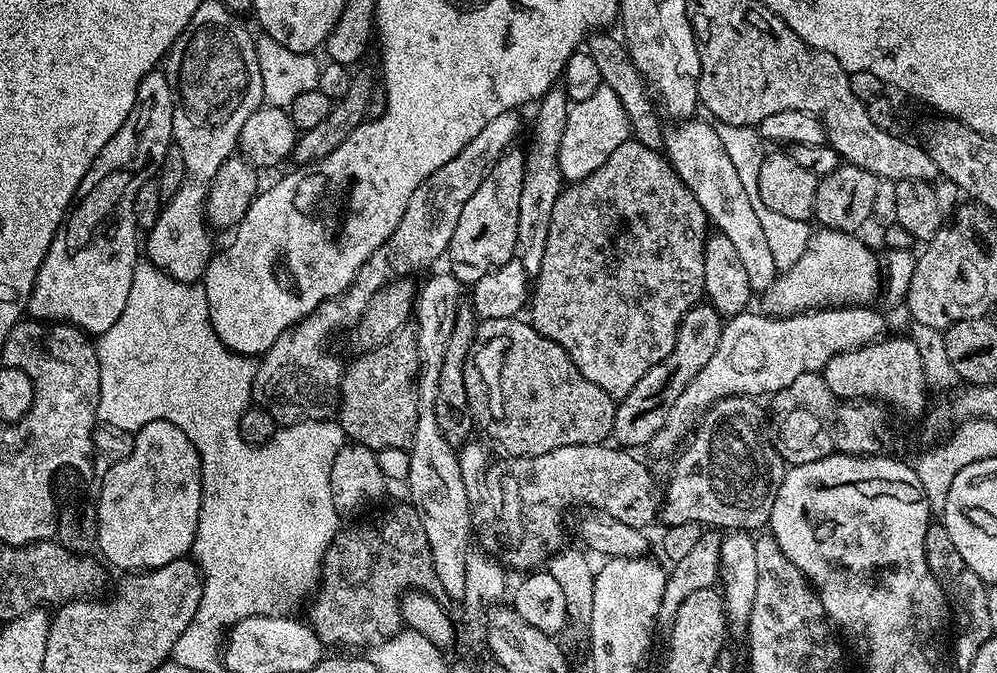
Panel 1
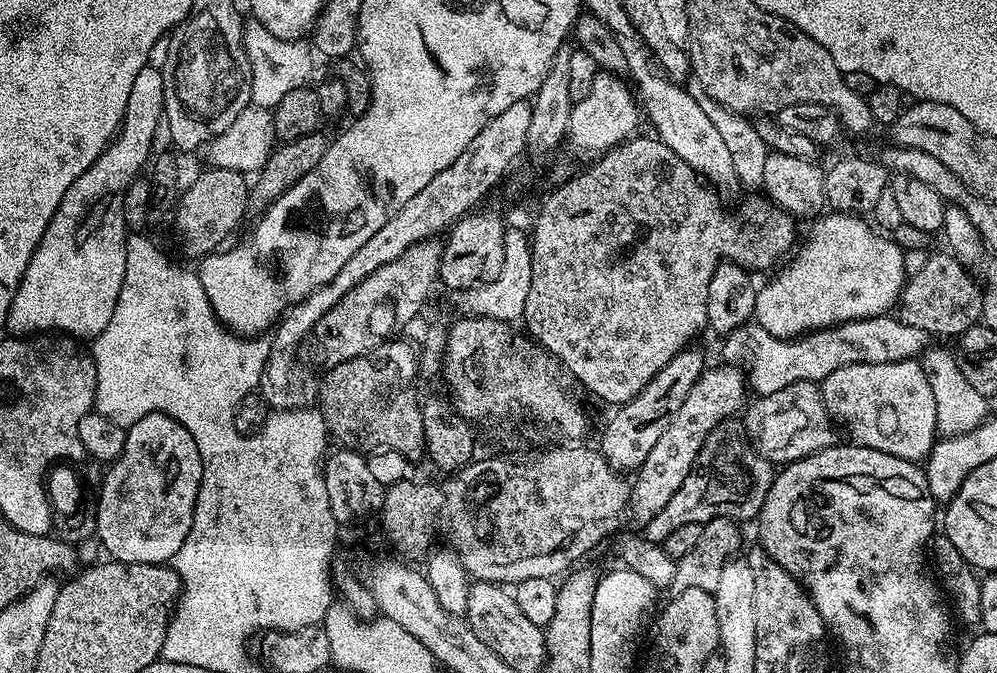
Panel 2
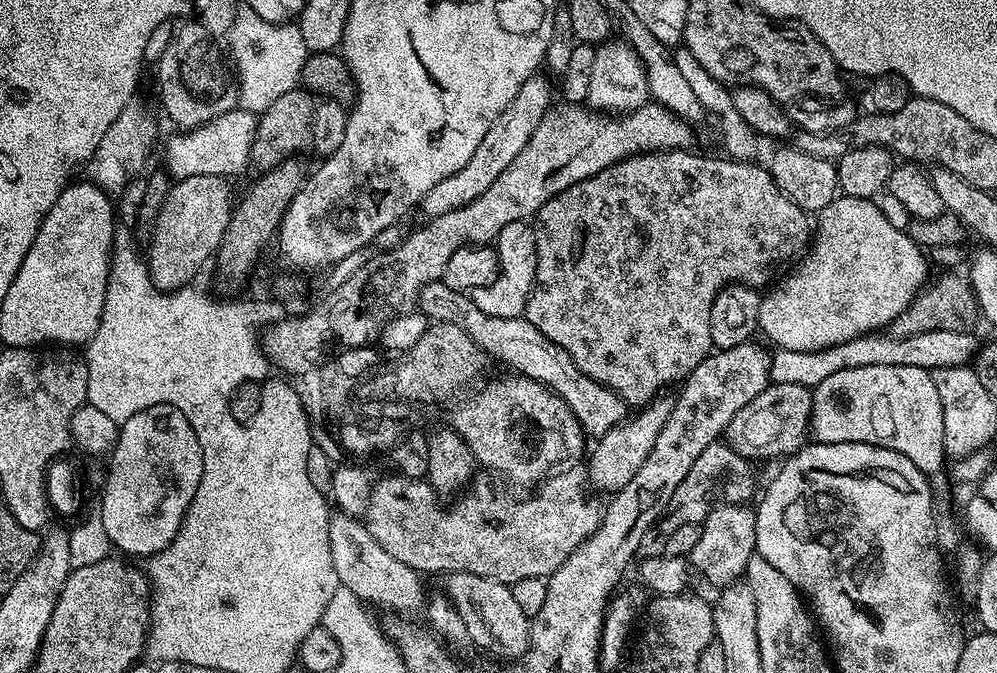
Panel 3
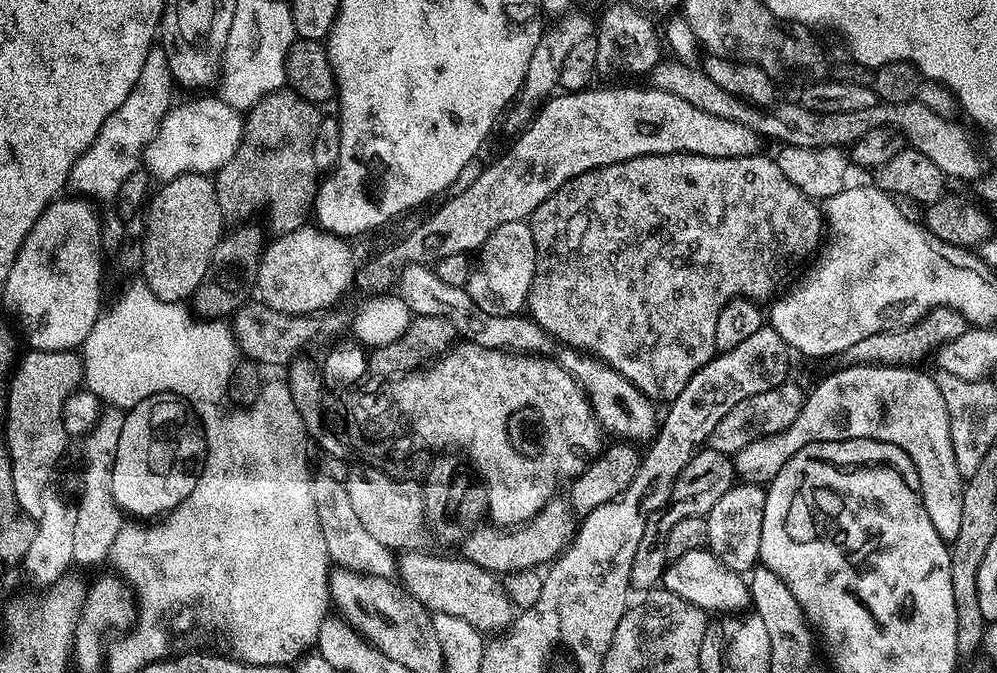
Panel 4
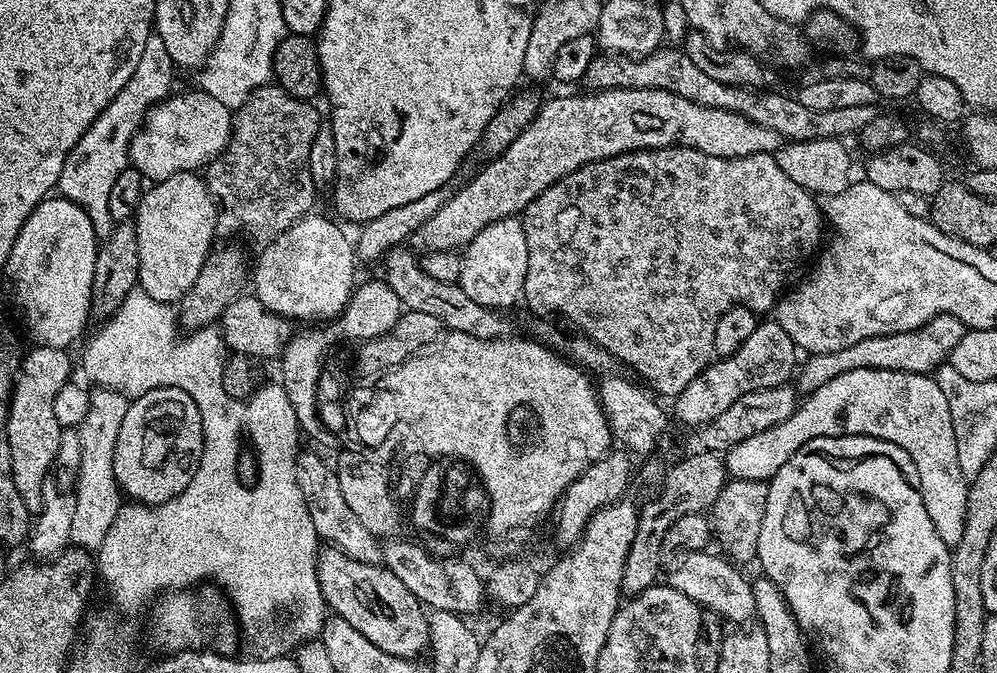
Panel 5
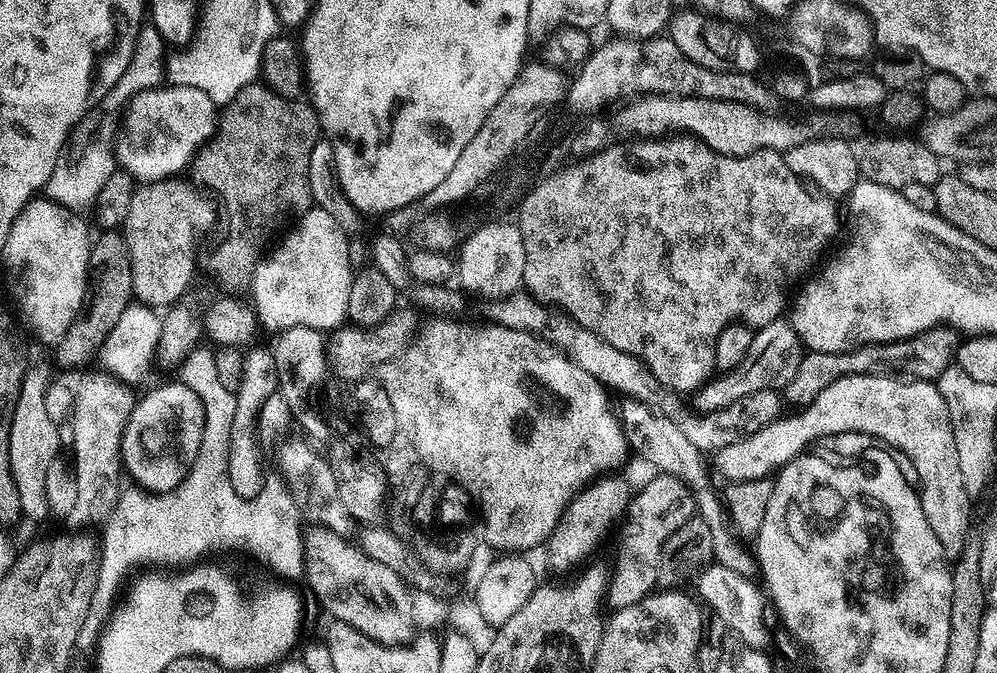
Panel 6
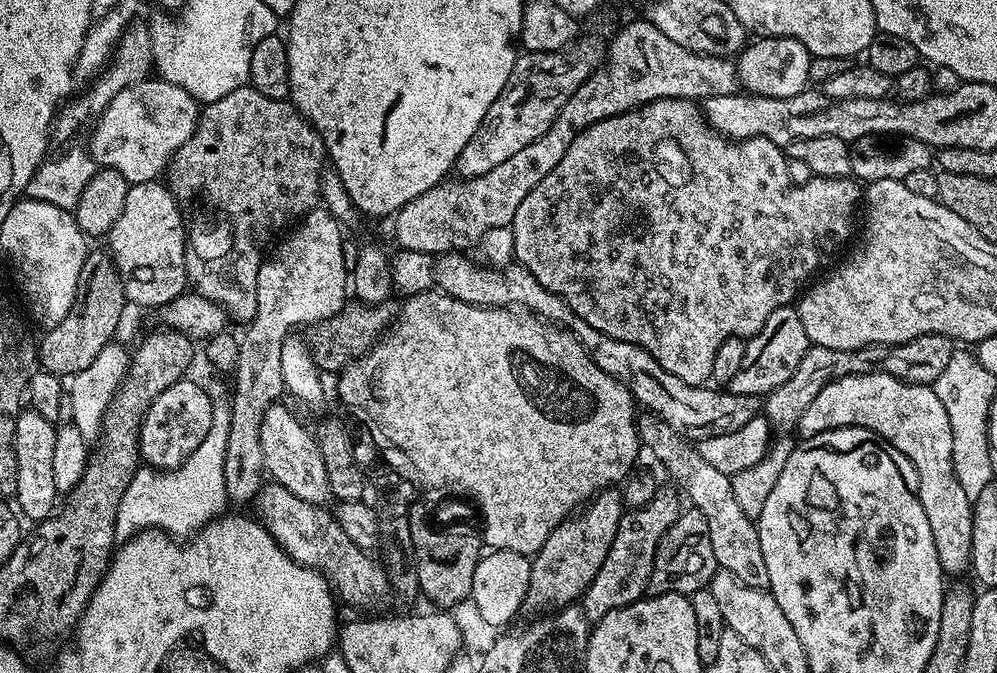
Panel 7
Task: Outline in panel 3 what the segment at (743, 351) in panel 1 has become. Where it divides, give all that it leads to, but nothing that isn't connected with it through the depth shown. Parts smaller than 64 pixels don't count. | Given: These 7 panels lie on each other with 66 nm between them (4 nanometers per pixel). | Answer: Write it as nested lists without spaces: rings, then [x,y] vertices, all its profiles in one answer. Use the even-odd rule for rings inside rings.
[[[880,330],[865,332],[863,336],[850,338],[848,342],[818,348],[813,352],[776,348],[771,353],[771,383],[794,382],[794,386],[806,386],[810,390],[815,390],[823,380],[830,378],[830,374],[838,374],[838,370],[858,366],[918,366],[929,370],[946,366],[964,366],[978,351],[978,340],[972,337],[971,331],[926,330],[904,334],[904,337],[884,335],[888,334]]]

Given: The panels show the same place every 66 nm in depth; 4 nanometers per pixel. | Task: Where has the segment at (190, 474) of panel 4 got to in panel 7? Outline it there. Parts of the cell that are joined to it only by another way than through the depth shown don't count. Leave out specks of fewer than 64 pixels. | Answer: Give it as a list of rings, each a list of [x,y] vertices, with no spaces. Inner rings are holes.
[[[185,378],[174,382],[174,386],[170,386],[166,390],[162,390],[162,394],[158,394],[158,398],[154,398],[154,402],[146,410],[144,420],[140,424],[140,459],[145,465],[151,466],[156,470],[176,470],[181,466],[189,463],[196,451],[202,446],[202,438],[206,434],[210,434],[210,426],[212,425],[212,405],[213,397],[208,397],[208,392],[200,384],[195,384],[192,378]]]

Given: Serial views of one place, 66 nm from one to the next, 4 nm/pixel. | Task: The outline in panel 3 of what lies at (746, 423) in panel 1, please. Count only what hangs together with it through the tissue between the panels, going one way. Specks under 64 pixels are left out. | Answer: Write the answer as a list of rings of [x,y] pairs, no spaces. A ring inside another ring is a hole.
[[[726,442],[706,446],[706,450],[698,454],[694,466],[690,466],[690,474],[682,478],[682,486],[674,490],[672,503],[665,508],[663,516],[656,521],[654,527],[646,530],[646,534],[640,539],[639,555],[644,558],[663,556],[666,550],[666,538],[670,538],[670,534],[678,530],[678,526],[703,524],[712,507],[717,504],[725,501],[729,504],[748,504],[751,496],[757,495],[756,476],[752,473],[752,468],[753,465],[737,454]]]

